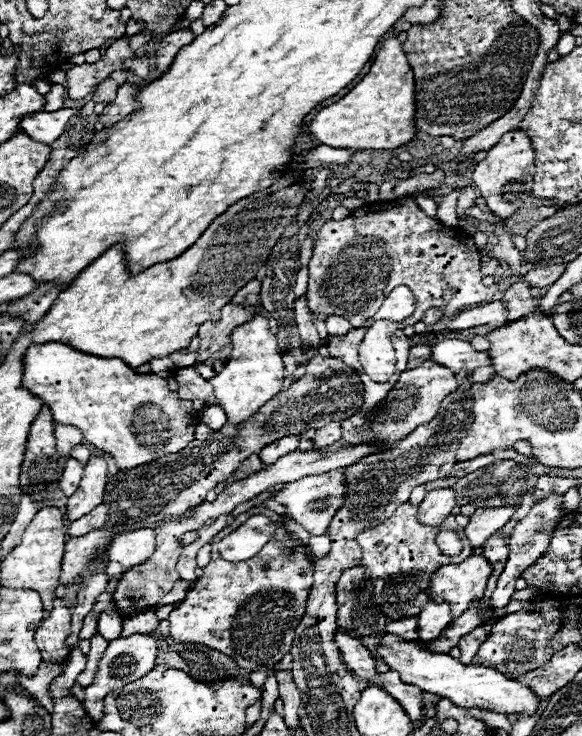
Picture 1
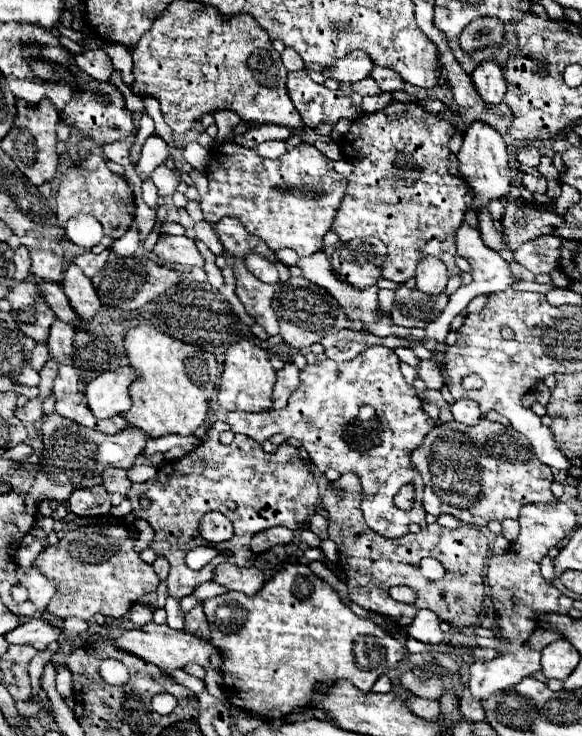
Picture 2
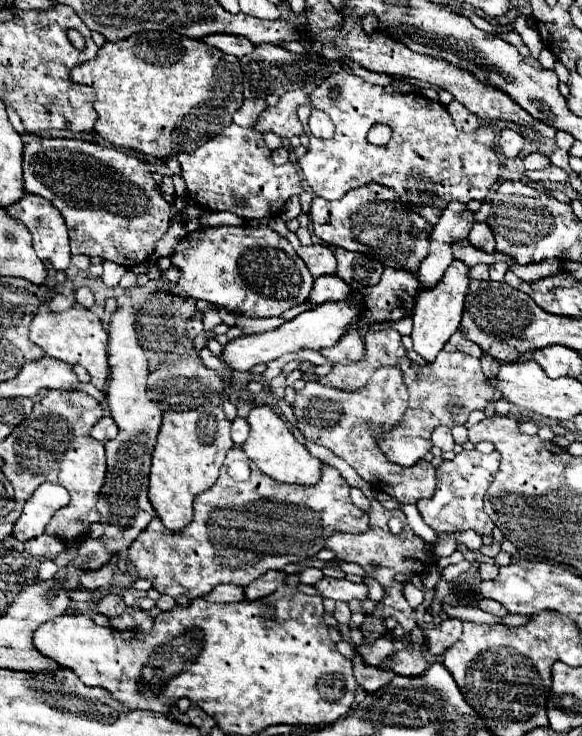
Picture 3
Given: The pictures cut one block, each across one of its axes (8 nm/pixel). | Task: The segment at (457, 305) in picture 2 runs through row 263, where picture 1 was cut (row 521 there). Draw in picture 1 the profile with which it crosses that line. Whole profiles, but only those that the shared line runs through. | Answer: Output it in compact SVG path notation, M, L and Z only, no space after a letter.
M502 506L502 508L478 508L472 516L468 526L464 526L464 536L468 538L472 548L482 546L494 532L498 532L514 514L516 506Z

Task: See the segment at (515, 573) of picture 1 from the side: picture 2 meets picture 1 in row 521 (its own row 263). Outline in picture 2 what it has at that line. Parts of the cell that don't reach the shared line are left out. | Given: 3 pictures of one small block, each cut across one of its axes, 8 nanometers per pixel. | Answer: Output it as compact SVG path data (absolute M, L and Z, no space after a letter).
M542 236L520 246L514 252L514 258L530 272L544 274L560 266L560 250L562 250L562 240L558 236Z

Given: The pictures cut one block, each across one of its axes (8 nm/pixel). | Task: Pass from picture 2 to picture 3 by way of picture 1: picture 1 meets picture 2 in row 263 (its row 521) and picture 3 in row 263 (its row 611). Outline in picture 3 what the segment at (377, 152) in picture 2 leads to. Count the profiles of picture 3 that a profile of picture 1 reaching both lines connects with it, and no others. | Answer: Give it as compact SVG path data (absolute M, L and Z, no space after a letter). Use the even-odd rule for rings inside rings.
M376 182L350 190L348 194L344 194L344 198L336 202L314 198L308 216L312 220L314 234L322 242L342 246L352 252L364 252L376 258L382 266L418 274L420 262L428 254L428 236L432 224L418 216L410 206L400 202L398 194L392 188L380 186ZM422 232L426 234L424 238L420 236Z

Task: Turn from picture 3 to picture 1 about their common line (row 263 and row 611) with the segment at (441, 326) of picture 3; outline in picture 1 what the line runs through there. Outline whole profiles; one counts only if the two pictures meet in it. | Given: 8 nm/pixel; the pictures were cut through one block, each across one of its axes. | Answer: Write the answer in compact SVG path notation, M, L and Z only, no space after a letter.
M470 554L460 564L438 568L430 580L430 598L450 602L452 612L460 614L476 598L484 596L486 582L492 576L492 564L484 556Z

